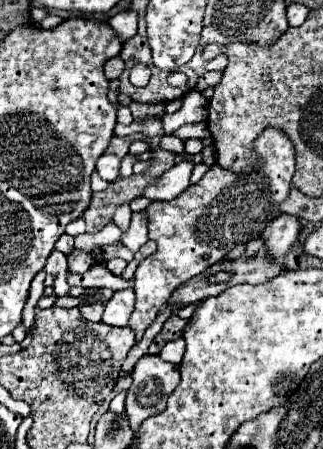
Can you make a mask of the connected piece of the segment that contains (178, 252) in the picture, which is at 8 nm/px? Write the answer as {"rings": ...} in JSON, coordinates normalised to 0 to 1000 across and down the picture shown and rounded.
{"rings":[[[824,285],[786,316],[786,334],[817,352],[817,370],[762,374],[731,388],[669,365],[613,410],[582,414],[539,445],[458,459],[458,526],[489,543],[489,557],[427,592],[415,615],[421,686],[396,726],[415,735],[421,757],[440,753],[551,637],[681,584],[737,543],[799,530],[867,477],[861,454],[885,445],[910,388],[910,325],[879,294]]]}

